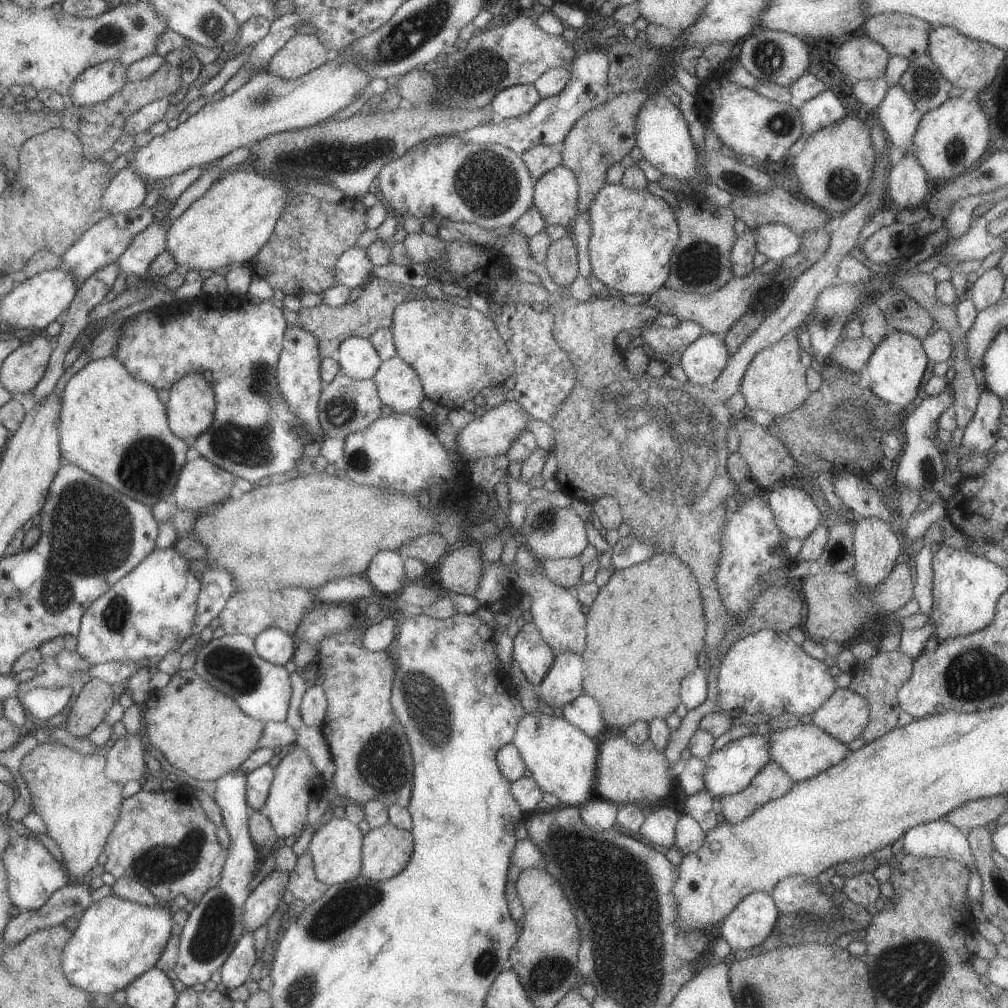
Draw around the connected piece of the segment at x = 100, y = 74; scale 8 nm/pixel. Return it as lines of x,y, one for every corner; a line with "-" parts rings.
103,61
86,68
72,82
65,102
91,106
118,94
127,85
126,68
119,61

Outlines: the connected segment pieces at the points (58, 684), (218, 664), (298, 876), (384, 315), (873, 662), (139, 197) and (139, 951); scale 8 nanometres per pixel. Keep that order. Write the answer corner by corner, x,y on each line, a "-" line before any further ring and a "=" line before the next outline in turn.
71,635
56,636
38,647
42,656
41,662
34,668
35,674
31,679
19,683
17,698
34,688
58,689
73,686
77,678
81,678
81,684
85,684
90,679
87,672
68,671
57,666
56,663
56,654
59,651
76,650
76,639
=
235,632
232,635
212,638
201,646
191,669
214,689
232,698
250,717
263,722
285,721
291,696
289,673
283,665
274,665
263,660
254,649
254,639
247,635
=
308,852
297,856
296,867
289,874
286,892
292,898
302,900
305,905
310,905
327,890
328,885
315,878
312,858
=
371,276
365,283
365,288
352,302
343,303
338,307
321,302
313,308
301,308
297,312
297,324
315,336
320,358
334,357
345,337
358,336
368,339
378,328
390,328
393,309
399,303
421,298
425,298
422,288
411,288
=
898,649
891,652
879,651
875,656
855,663
848,688
865,697
868,702
869,722
860,736
865,742
874,741
897,727
897,715
900,712
900,706
896,694
898,688
901,688
911,676
912,662
911,658
=
123,167
112,176
102,194
102,207
108,214
124,213
142,204
150,183
131,167
=
113,894
92,902
81,915
71,938
62,950
61,966
67,981
85,992
111,995
116,990
125,988
134,978
155,966
165,943
171,935
171,916
174,907
168,904
155,903
153,906
142,905

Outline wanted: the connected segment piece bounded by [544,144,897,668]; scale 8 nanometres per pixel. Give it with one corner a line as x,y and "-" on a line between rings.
888,144
887,148
876,156
867,192
853,208
845,211
845,214
841,214
835,221
823,256
795,278
782,304
767,315
753,334
737,346
737,350
728,358
725,368
711,384
705,386
691,385
689,382
681,384
668,373
661,377
652,377
647,373
631,376
627,372
622,350
615,344
615,335
618,332
629,332
633,328
643,328
647,324
652,324
659,312
651,306
628,305
621,299
611,296
594,296
583,302
573,300
571,297
552,300
553,296
550,296
544,305
553,314
551,336
555,344
569,356
569,362
573,364
575,370
575,386
571,388
569,396
559,404
557,414
549,422
553,430
552,452
557,461
557,470
553,476
565,494
585,503
590,503
592,497
598,495
614,496
622,510
622,522
630,528
629,534
642,539
651,539
656,546
654,554
671,553
689,567
698,584
706,620
704,649
709,662
707,668
710,668
713,660
721,652
721,642
729,622
728,612
721,602
713,580
716,560
721,550
721,527
728,514
723,508
724,502
733,496
738,487
726,469
727,430
732,426
732,420
736,415
734,410
727,406
727,400
738,392
741,377
749,362
753,360
753,355
766,346
779,342
781,336
791,332
801,322
805,322
811,313
817,294
825,286
837,284
837,268
841,258
857,249
859,231
872,215
877,215
881,193
886,188
885,168
896,158
894,153
897,154
897,150
893,151

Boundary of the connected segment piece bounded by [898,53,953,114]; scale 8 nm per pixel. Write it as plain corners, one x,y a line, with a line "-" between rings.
927,53
908,62
898,83
907,91
921,114
945,102
949,96
947,92
953,87

